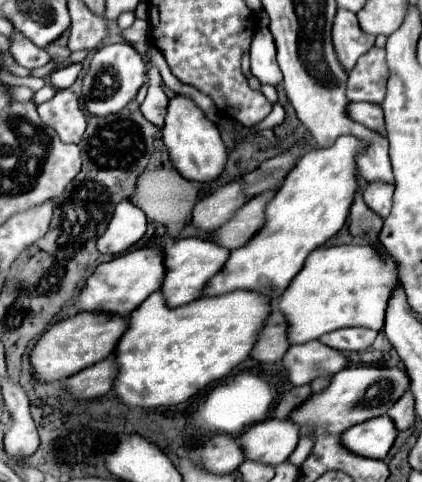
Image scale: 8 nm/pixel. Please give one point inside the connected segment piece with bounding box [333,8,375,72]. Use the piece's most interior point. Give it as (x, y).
(349, 41)

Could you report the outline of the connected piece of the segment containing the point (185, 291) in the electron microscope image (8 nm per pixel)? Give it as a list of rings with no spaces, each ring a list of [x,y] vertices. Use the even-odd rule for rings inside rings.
[[[183,238],[173,242],[165,248],[165,268],[167,276],[163,282],[163,294],[167,298],[169,306],[183,306],[203,296],[203,290],[207,282],[223,268],[223,264],[229,258],[229,250],[221,248],[215,242],[209,242],[205,238]]]

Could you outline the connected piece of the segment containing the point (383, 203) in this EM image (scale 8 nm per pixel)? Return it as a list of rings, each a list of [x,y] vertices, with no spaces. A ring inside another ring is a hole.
[[[371,182],[363,192],[363,200],[377,216],[385,218],[391,212],[391,198],[393,198],[393,184],[385,182]]]

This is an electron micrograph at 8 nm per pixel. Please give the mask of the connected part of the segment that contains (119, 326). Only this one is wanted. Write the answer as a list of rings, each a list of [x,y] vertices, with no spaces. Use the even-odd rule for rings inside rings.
[[[77,312],[75,316],[63,318],[53,324],[37,342],[31,352],[31,366],[37,372],[37,378],[43,382],[65,380],[87,366],[93,366],[113,354],[117,342],[127,330],[127,316],[119,314],[95,314],[95,312]]]

